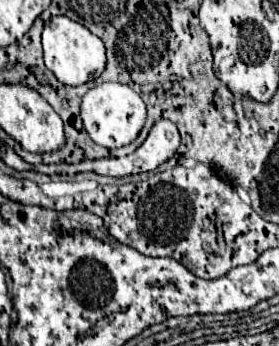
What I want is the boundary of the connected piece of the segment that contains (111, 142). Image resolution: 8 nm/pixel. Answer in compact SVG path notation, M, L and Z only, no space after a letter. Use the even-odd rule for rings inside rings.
M106 82L106 84L94 86L92 90L84 94L82 120L84 120L86 132L90 134L94 142L106 148L120 148L120 146L130 144L142 130L144 120L146 120L146 106L142 98L130 86Z

